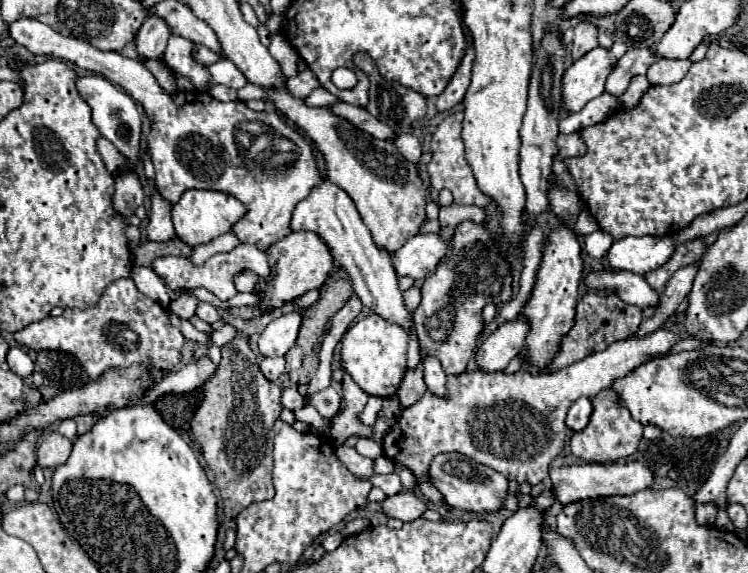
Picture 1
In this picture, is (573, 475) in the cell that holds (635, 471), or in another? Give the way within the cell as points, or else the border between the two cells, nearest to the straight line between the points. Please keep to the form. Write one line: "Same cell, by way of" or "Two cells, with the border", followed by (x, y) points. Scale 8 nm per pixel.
Same cell, by way of (604, 476)

